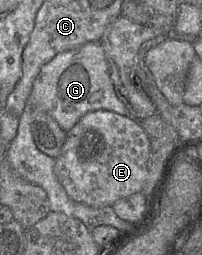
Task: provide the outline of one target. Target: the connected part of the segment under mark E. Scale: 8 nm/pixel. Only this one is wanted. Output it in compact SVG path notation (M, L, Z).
M97 110L85 114L66 134L54 173L67 195L92 207L112 206L117 200L142 191L147 178L151 139L135 120Z

